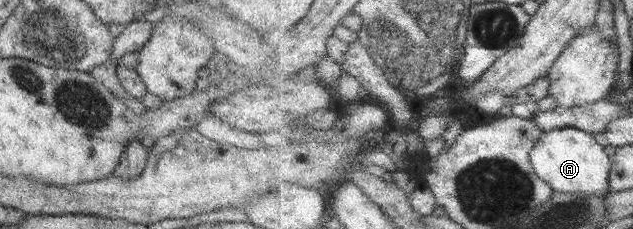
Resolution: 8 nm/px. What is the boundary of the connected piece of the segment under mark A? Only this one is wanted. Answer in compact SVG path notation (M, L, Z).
M575 127L555 129L543 133L531 151L535 172L558 193L582 195L609 195L609 181L613 158L606 153L591 133Z

